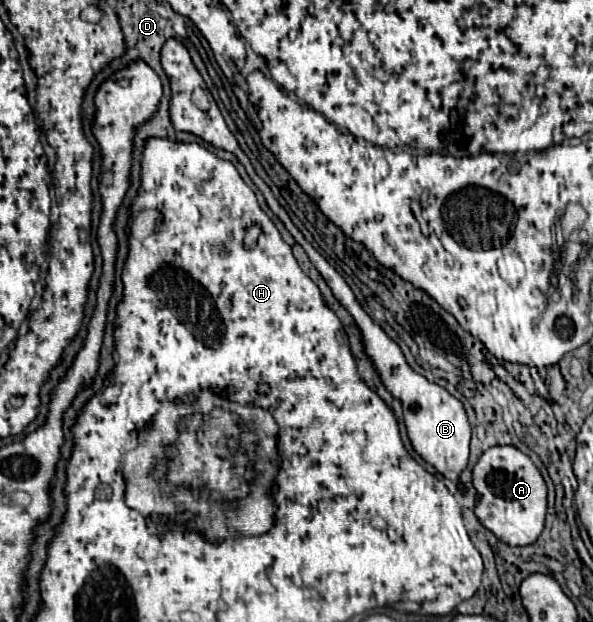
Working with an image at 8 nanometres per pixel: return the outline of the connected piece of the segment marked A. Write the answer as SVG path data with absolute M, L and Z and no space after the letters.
M514 446L488 448L472 470L472 484L478 494L474 514L498 540L510 546L526 546L540 536L546 516L546 484L526 454Z

